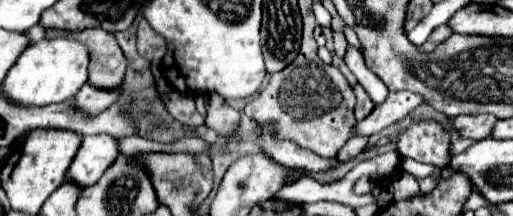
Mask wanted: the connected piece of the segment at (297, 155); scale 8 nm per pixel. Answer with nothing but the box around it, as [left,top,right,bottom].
[262,128,336,172]

